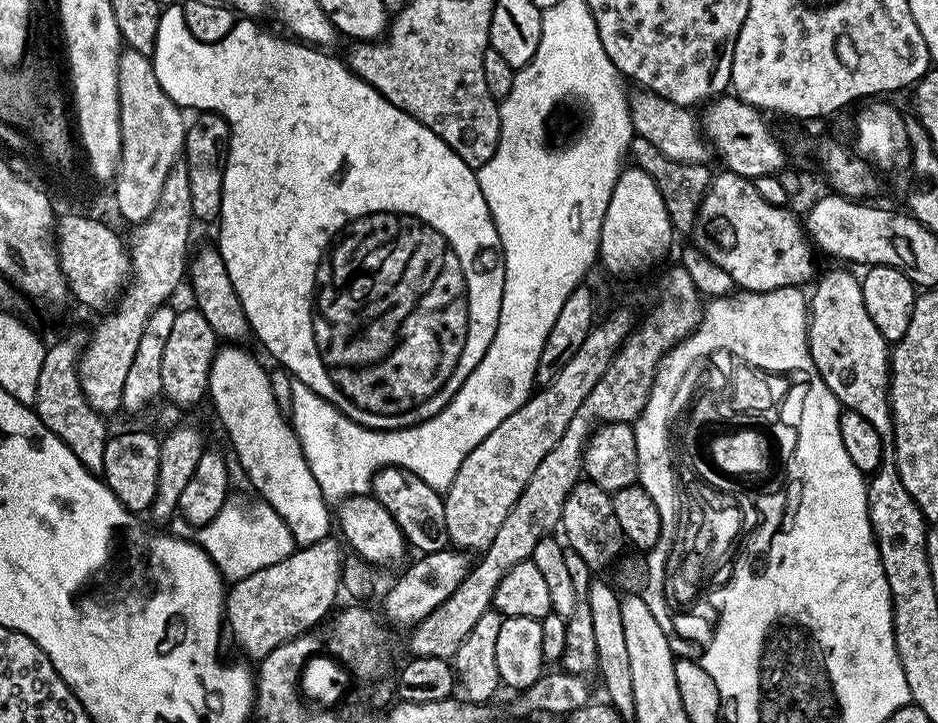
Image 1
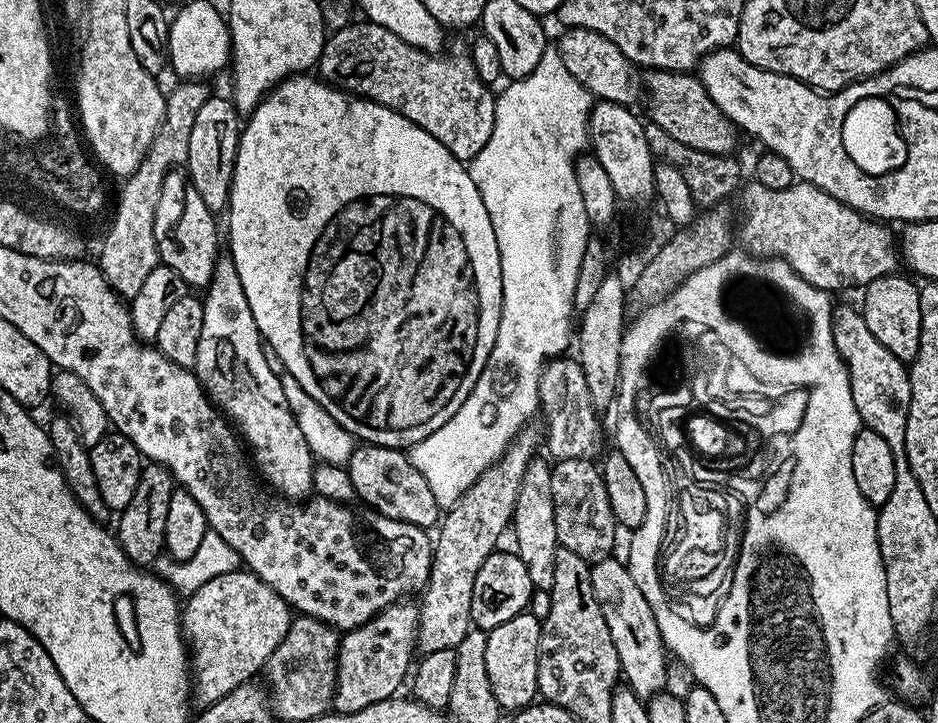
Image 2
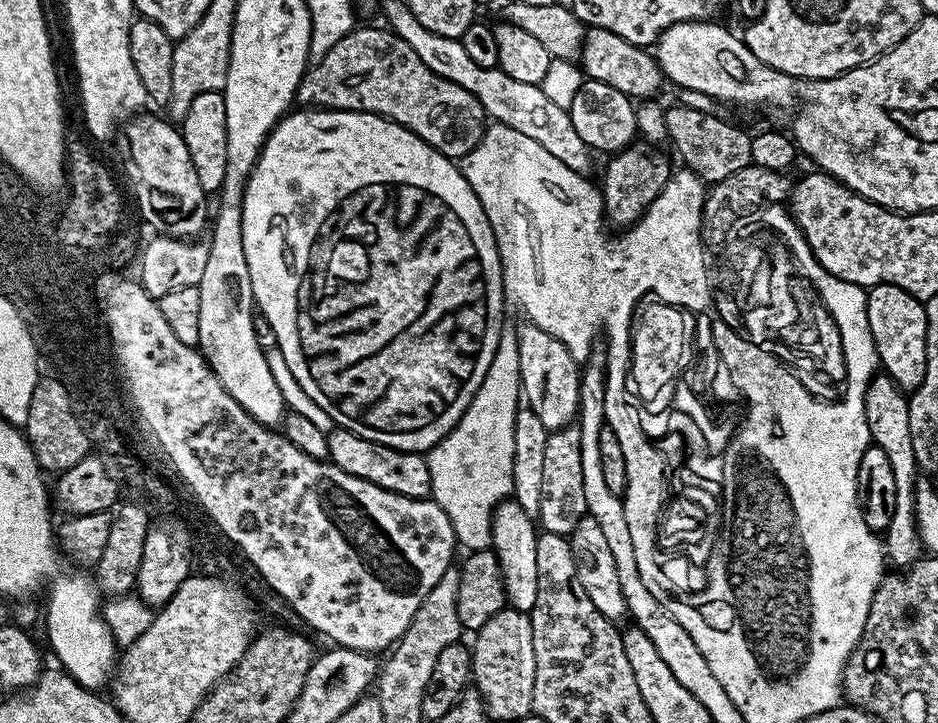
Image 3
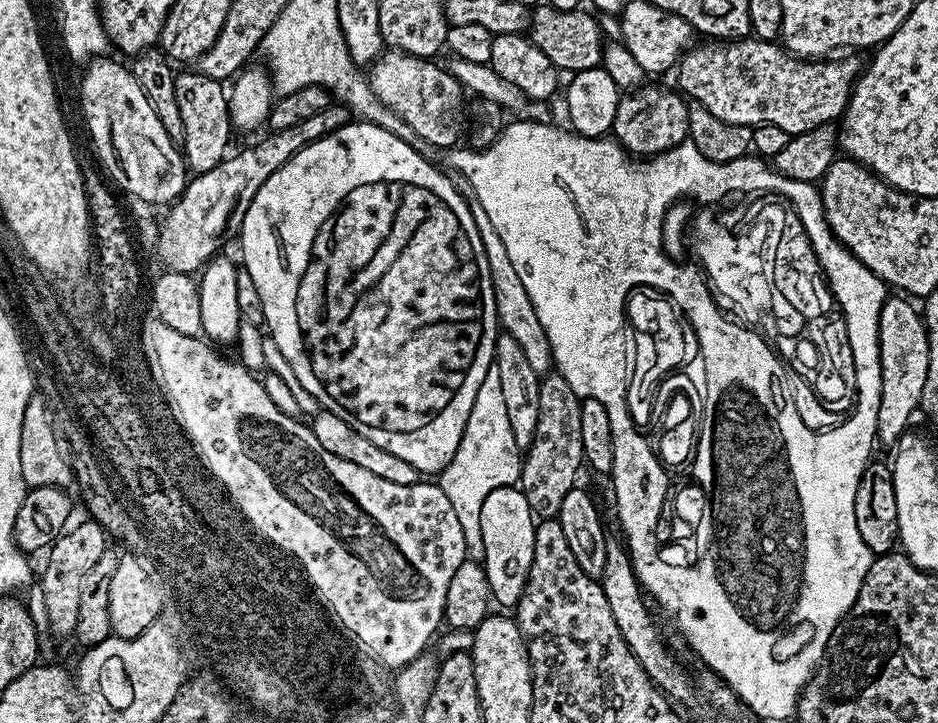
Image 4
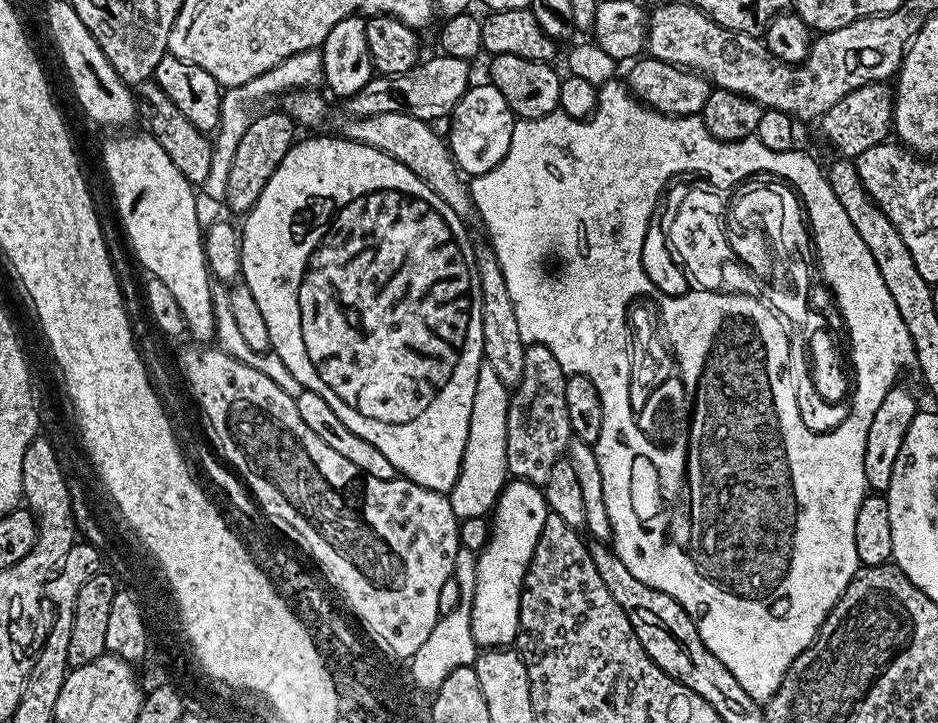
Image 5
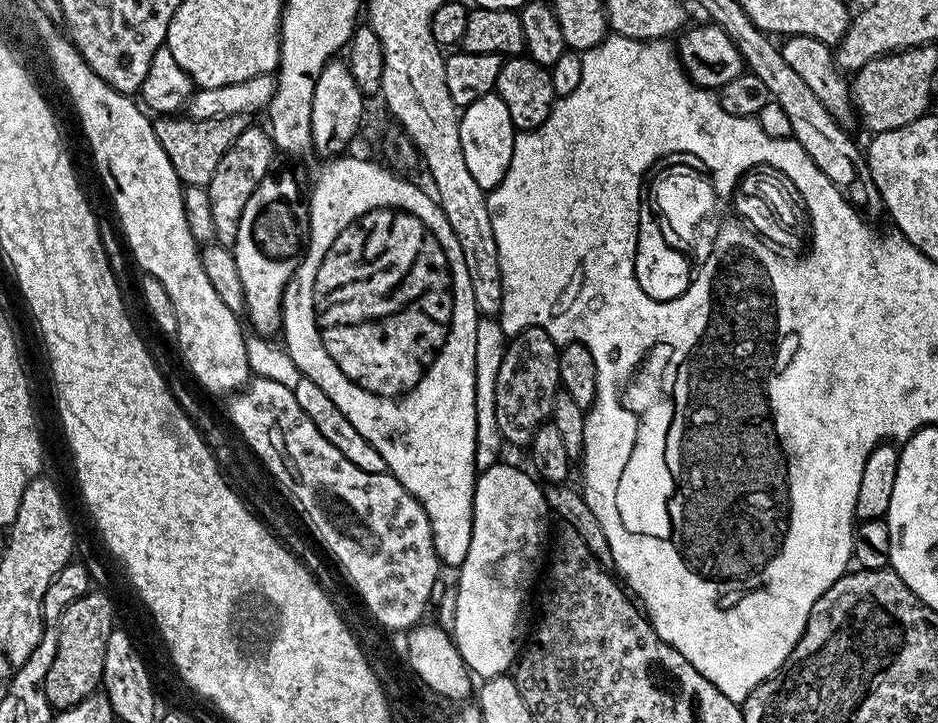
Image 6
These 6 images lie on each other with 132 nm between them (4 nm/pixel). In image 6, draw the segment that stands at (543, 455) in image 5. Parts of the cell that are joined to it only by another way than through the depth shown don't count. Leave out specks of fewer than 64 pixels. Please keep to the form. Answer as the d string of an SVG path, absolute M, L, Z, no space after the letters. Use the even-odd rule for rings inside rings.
M527 328L507 341L494 386L497 426L505 445L531 445L536 431L551 421L554 398L561 391L559 357L560 348L541 328Z

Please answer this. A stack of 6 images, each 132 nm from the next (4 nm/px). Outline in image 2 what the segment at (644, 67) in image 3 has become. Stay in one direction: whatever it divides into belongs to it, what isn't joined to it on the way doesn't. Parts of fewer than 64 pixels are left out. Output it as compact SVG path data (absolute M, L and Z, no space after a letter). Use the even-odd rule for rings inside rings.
M652 70L643 77L643 87L646 89L646 100L648 96L648 108L652 111L651 123L662 126L670 138L678 138L678 142L683 142L685 146L694 146L694 150L702 150L706 154L722 154L723 156L735 153L736 136L738 129L718 106L714 106L714 98L706 94L706 86L702 86L699 75L686 72L667 72L666 70Z

